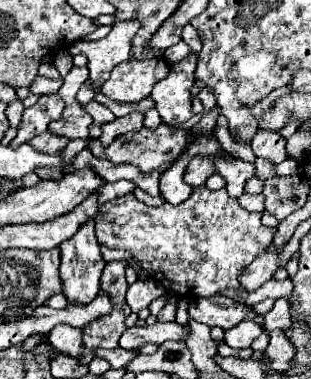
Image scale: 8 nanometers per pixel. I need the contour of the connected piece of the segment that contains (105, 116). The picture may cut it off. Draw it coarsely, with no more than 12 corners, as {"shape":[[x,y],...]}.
{"shape":[[90,101],[84,109],[92,115],[96,125],[114,119],[106,107]]}

